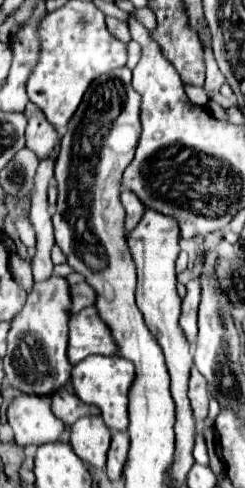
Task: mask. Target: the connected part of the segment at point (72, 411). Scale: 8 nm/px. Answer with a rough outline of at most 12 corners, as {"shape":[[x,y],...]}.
{"shape":[[71,385],[53,393],[51,409],[67,427],[99,409],[83,403]]}

